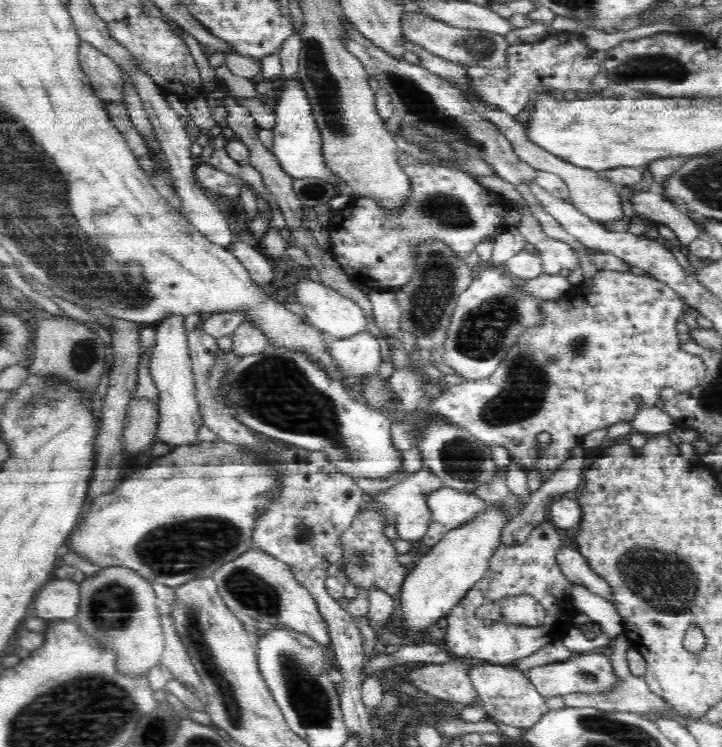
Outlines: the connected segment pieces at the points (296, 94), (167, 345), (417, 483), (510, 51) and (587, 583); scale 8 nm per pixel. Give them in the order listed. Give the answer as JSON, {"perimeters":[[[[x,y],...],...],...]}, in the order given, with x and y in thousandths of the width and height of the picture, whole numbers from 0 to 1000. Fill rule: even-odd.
{"perimeters":[[[[413,106],[395,108],[385,134],[385,145],[380,146],[382,163],[375,171],[378,174],[375,202],[380,205],[384,221],[402,240],[407,241],[407,246],[420,244],[422,240],[460,244],[465,249],[465,262],[468,262],[471,250],[468,237],[460,232],[449,214],[446,178],[438,169],[424,126]]],[[[234,427],[215,438],[217,458],[208,477],[208,487],[205,487],[208,506],[220,527],[222,562],[215,589],[233,593],[238,601],[247,596],[274,590],[271,578],[281,566],[267,531],[266,491],[253,430],[255,427]]],[[[584,627],[571,635],[565,635],[558,643],[547,648],[539,656],[522,661],[521,671],[529,672],[543,687],[546,687],[547,705],[551,710],[553,720],[558,723],[586,723],[587,716],[596,708],[600,696],[600,683],[596,681],[593,669],[601,659],[614,653],[614,648],[598,637],[593,629]]],[[[773,41],[769,47],[762,47],[745,56],[715,56],[706,59],[702,66],[705,91],[701,94],[676,92],[670,84],[663,87],[640,86],[643,95],[643,110],[625,110],[625,115],[633,119],[648,138],[668,141],[676,146],[684,146],[698,154],[720,159],[727,147],[733,143],[737,129],[748,120],[778,120],[792,126],[802,120],[814,120],[821,103],[834,96],[834,83],[839,70],[825,71],[805,56],[799,43]]],[[[795,731],[777,734],[771,744],[773,755],[781,760],[780,768],[789,783],[809,784],[820,795],[835,801],[839,806],[856,811],[850,790],[845,782],[830,771]]]]}

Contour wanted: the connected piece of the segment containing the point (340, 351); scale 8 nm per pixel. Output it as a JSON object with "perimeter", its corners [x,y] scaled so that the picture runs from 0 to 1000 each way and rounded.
{"perimeter":[[[510,439],[478,451],[458,451],[460,473],[476,499],[519,497],[529,478],[529,459]]]}

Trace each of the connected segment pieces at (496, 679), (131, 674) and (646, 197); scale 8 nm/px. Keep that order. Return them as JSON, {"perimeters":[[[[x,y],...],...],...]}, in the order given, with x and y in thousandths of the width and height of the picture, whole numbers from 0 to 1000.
{"perimeters":[[[[609,855],[608,861],[620,876],[623,888],[640,888],[645,893],[647,909],[668,933],[672,952],[690,967],[695,967],[701,972],[709,972],[709,975],[734,975],[763,949],[753,941],[758,936],[745,929],[731,913],[730,901],[723,896],[717,896],[712,890],[693,890],[673,888],[672,885],[661,886],[658,882],[622,873],[620,867],[615,865],[614,855]]],[[[140,759],[129,770],[109,782],[108,817],[101,829],[104,838],[118,854],[132,859],[141,871],[158,877],[158,896],[163,902],[177,908],[201,908],[213,892],[223,888],[229,863],[217,818],[219,802],[211,786],[188,764],[172,759]]],[[[910,256],[889,260],[877,257],[875,273],[880,284],[893,288],[945,331],[975,313],[972,299],[964,297],[961,288],[947,286],[939,276],[917,265]]]]}

